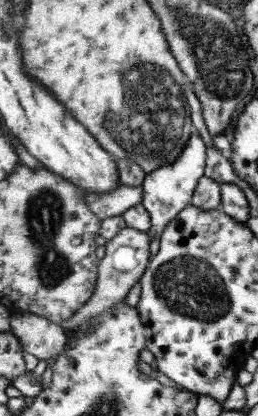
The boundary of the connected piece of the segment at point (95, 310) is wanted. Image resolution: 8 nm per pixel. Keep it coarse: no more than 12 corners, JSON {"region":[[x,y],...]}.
{"region":[[124,228],[105,244],[94,296],[72,331],[123,301],[151,260],[148,232]]}

